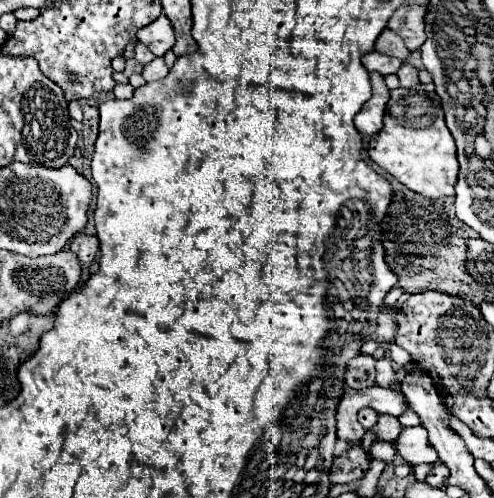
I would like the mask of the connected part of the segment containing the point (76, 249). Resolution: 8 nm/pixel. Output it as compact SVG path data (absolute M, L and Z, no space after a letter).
M79 233L71 241L71 247L69 249L77 255L77 259L81 263L81 269L83 269L81 279L79 279L79 289L81 289L85 285L85 281L89 279L89 275L91 275L89 273L89 265L93 263L93 259L95 259L95 255L99 251L99 239L97 237L91 237L91 235L85 235L85 233Z

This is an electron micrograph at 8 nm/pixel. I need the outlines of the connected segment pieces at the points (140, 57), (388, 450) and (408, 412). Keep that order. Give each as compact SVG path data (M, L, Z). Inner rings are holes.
M137 43L137 45L135 45L135 59L137 59L141 65L147 65L147 63L151 63L151 61L155 59L155 55L153 55L143 43Z
M375 441L371 446L371 454L373 459L379 459L385 461L385 463L391 463L396 454L397 450L393 449L391 443L385 443L385 441Z
M405 409L401 415L399 415L399 421L403 427L413 427L413 425L421 425L421 417L413 411L413 409Z

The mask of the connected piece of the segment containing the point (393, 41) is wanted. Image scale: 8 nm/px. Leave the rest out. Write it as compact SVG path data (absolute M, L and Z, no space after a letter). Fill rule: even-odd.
M385 29L385 31L377 37L377 41L375 41L375 51L385 53L385 55L389 55L389 57L397 57L397 59L401 59L401 61L407 61L409 55L411 55L411 51L405 47L403 39L401 39L397 33L393 33L391 29Z

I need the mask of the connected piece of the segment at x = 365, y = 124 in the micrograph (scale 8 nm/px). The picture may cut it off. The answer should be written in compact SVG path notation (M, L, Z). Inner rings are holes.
M371 73L371 85L373 85L373 97L355 115L355 127L363 135L375 135L381 131L385 105L389 101L389 89L379 73Z

